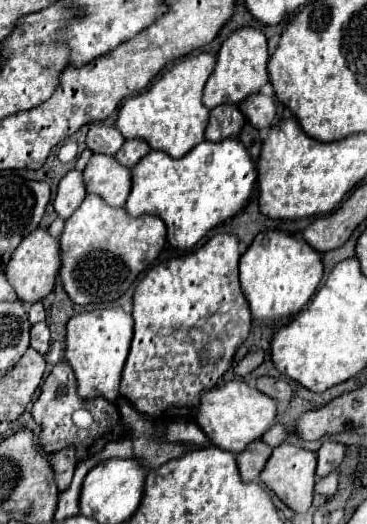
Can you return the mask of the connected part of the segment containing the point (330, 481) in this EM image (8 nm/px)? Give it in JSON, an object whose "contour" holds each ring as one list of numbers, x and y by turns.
{"contour":[[333,471,333,473,329,473,327,477,319,479,319,481,315,483,315,493,321,493,321,495,331,497,331,495,337,491,337,477,339,477,339,471]]}

